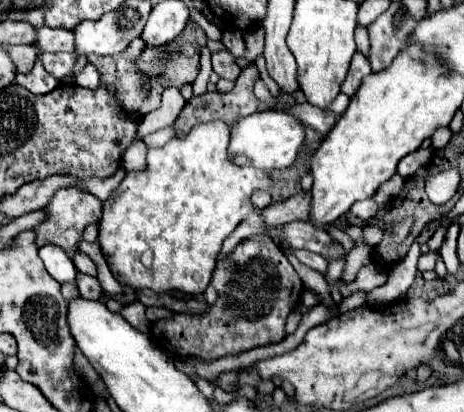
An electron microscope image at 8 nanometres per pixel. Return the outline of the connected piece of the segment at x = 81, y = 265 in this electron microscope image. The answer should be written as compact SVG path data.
M79 252L74 258L73 263L77 271L97 277L97 270L95 264L83 252Z

